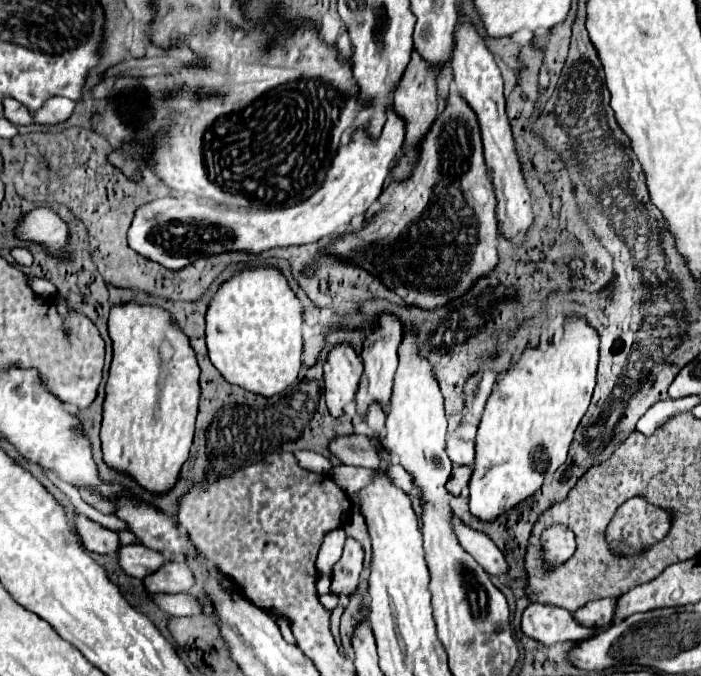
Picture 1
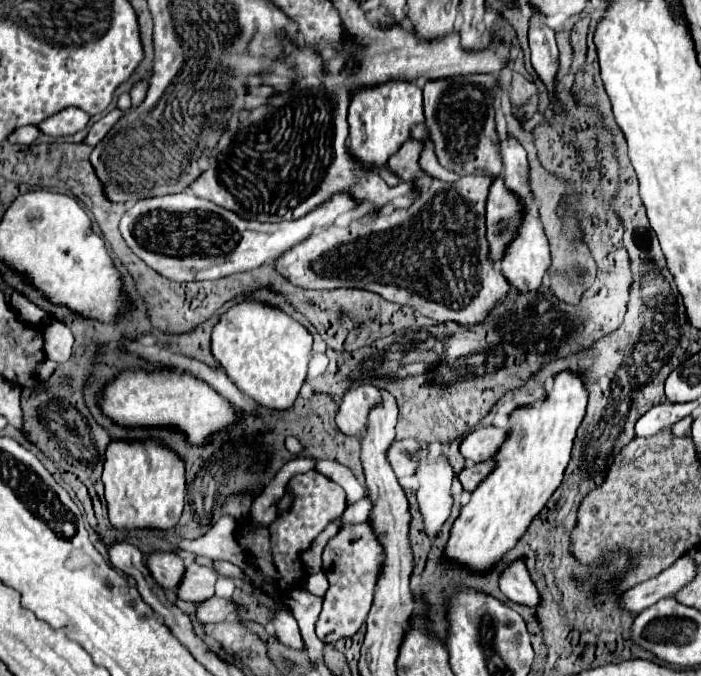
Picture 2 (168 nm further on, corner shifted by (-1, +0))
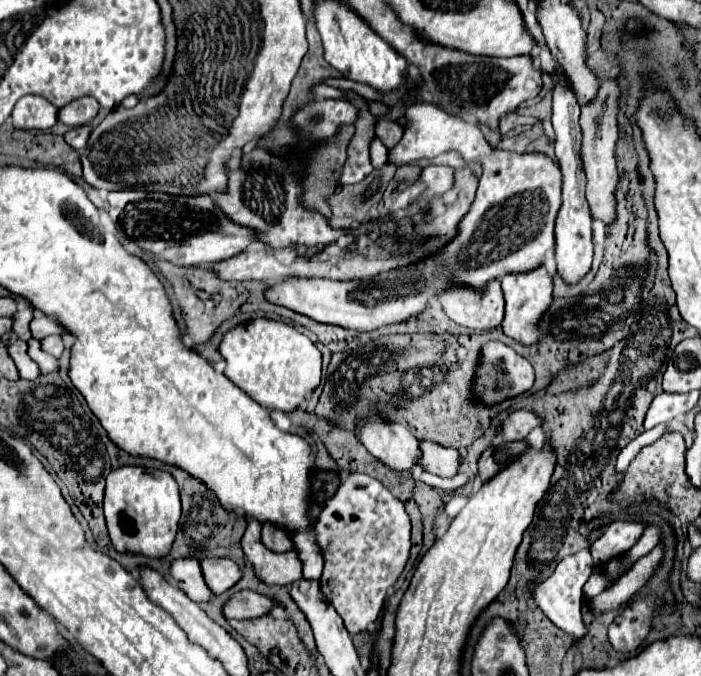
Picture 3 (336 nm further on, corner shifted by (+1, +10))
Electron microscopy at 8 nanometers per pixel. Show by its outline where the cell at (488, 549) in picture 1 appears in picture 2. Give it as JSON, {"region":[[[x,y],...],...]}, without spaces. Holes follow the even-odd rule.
{"region":[[[521,559],[509,563],[509,567],[503,569],[503,573],[499,575],[499,589],[515,603],[527,605],[531,609],[539,605],[539,591],[533,585],[527,567],[525,563],[521,563]]]}

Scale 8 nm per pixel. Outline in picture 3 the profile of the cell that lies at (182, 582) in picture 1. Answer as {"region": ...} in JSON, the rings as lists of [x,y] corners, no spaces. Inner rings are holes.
{"region":[[[203,559],[201,569],[209,589],[215,595],[229,591],[241,579],[241,569],[231,559]]]}

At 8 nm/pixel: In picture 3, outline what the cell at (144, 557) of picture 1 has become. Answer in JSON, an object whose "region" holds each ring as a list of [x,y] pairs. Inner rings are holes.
{"region":[[[177,559],[171,565],[171,579],[177,583],[181,591],[187,593],[189,599],[203,605],[213,599],[211,589],[207,589],[207,583],[203,581],[201,565],[197,559]]]}

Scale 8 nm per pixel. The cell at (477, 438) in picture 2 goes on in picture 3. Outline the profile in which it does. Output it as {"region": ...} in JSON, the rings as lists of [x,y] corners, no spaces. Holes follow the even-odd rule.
{"region":[[[519,409],[505,419],[499,435],[503,435],[507,441],[521,441],[529,435],[531,429],[539,425],[543,425],[543,417],[539,413],[529,409]]]}

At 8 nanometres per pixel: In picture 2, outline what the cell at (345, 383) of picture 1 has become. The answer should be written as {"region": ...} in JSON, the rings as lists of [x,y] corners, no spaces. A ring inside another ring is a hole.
{"region":[[[361,383],[357,387],[349,387],[345,391],[341,405],[335,415],[337,427],[345,435],[363,435],[363,427],[367,423],[367,413],[369,409],[379,401],[379,389],[373,387],[371,383]]]}

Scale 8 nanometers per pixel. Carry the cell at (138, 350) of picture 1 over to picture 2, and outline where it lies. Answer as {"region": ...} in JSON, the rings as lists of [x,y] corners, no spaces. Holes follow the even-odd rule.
{"region":[[[159,439],[113,441],[105,449],[101,481],[109,505],[111,525],[117,529],[133,527],[173,527],[183,511],[185,499],[185,463]]]}

